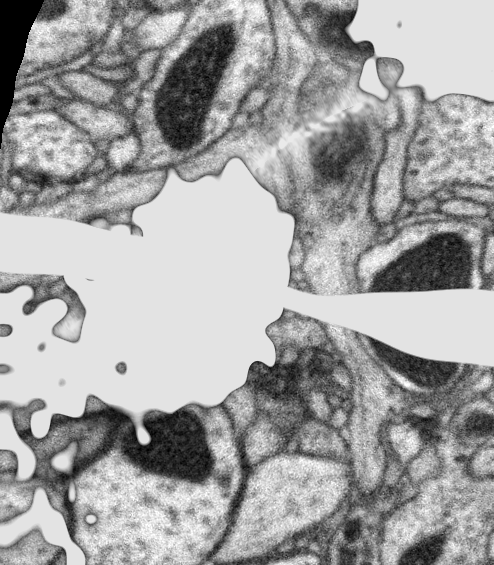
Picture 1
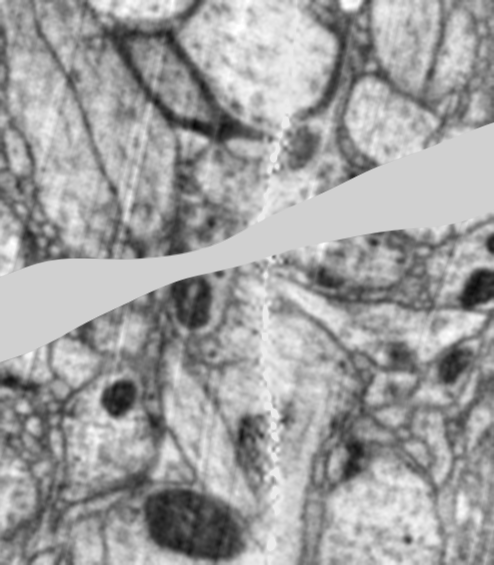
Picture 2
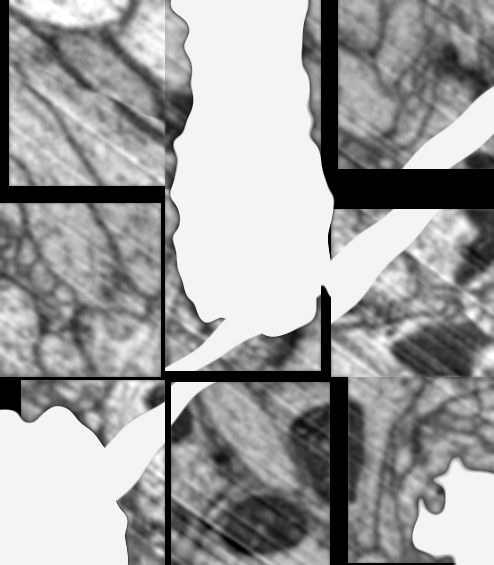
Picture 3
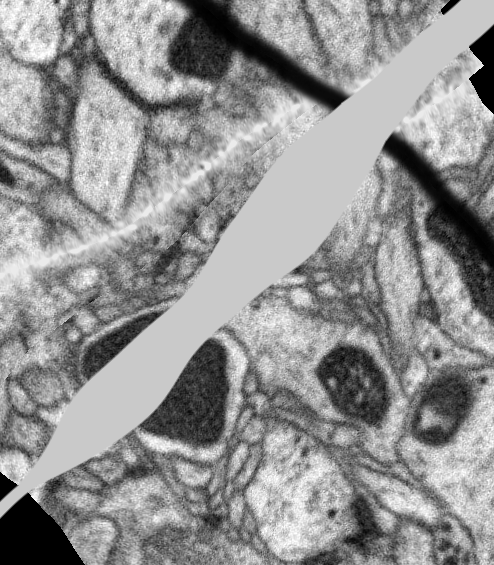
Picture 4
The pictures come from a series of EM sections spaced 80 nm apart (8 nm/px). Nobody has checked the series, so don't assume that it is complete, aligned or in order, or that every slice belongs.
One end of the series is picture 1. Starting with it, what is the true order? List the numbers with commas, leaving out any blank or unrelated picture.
1, 4, 3, 2

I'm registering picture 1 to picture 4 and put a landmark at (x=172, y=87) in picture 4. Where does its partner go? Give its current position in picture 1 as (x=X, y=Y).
(x=224, y=453)

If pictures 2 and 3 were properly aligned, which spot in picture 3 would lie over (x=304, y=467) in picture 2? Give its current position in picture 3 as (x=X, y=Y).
(x=374, y=457)

